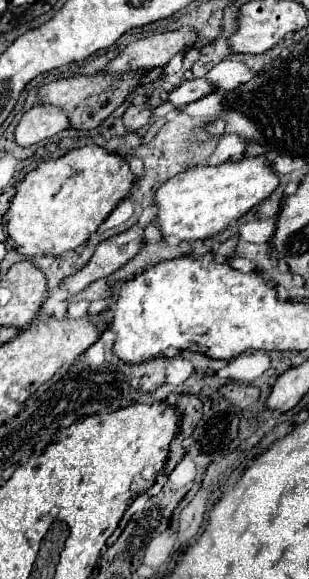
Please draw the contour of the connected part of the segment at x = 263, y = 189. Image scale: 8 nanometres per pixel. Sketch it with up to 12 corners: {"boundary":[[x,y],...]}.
{"boundary":[[266,156],[194,166],[156,192],[166,240],[212,238],[278,188]]}

